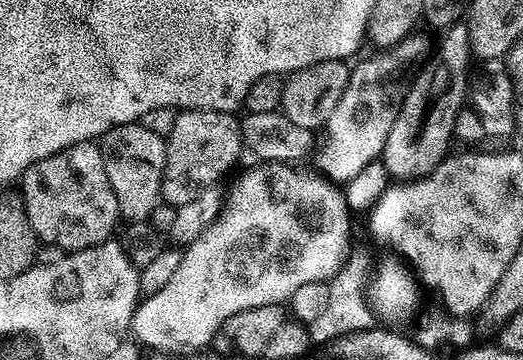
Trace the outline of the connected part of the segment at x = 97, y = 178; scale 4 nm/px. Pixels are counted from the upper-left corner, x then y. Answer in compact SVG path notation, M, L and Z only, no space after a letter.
M94 141L82 142L61 152L53 152L53 156L45 156L45 160L37 160L37 164L33 164L23 173L21 185L23 185L21 193L25 212L29 216L29 224L33 224L33 232L40 243L56 246L64 252L102 246L114 235L111 233L114 232L115 225L120 225L117 196L113 196L109 176L105 176L105 164L101 160L101 152Z

